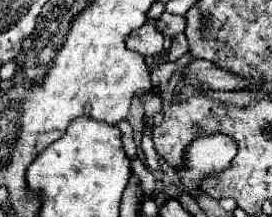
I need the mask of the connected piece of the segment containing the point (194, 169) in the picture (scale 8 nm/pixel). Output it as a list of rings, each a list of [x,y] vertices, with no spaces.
[[[211,135],[201,141],[193,141],[185,151],[185,165],[179,169],[185,189],[191,195],[197,195],[201,177],[225,169],[235,153],[237,145],[225,135]]]

